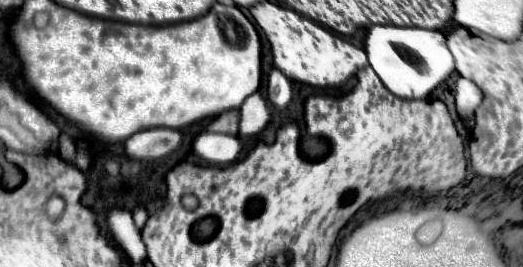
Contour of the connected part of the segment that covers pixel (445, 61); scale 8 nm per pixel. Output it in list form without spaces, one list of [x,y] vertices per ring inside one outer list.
[[[371,25],[367,27],[363,49],[367,53],[369,65],[379,75],[383,85],[401,99],[429,97],[433,89],[455,71],[453,55],[445,47],[445,35],[441,31],[397,25]]]

